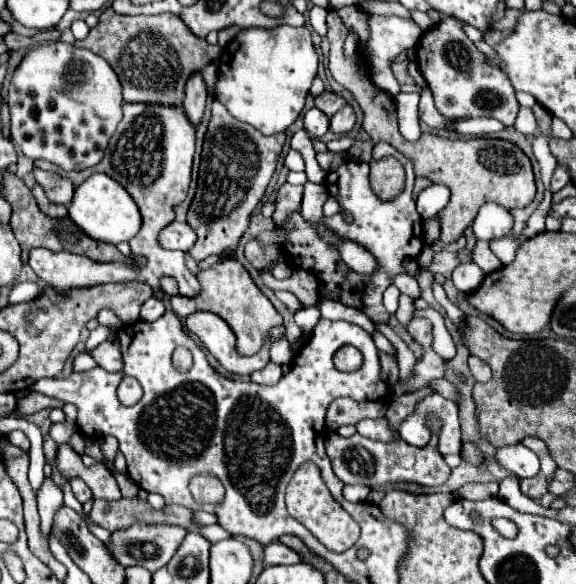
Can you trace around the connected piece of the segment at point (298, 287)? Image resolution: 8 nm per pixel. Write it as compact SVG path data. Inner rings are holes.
M259 269L259 275L263 283L272 290L285 290L293 293L299 301L307 307L314 306L318 299L318 280L316 277L306 271L294 269L290 278L277 280L271 275L271 269Z

